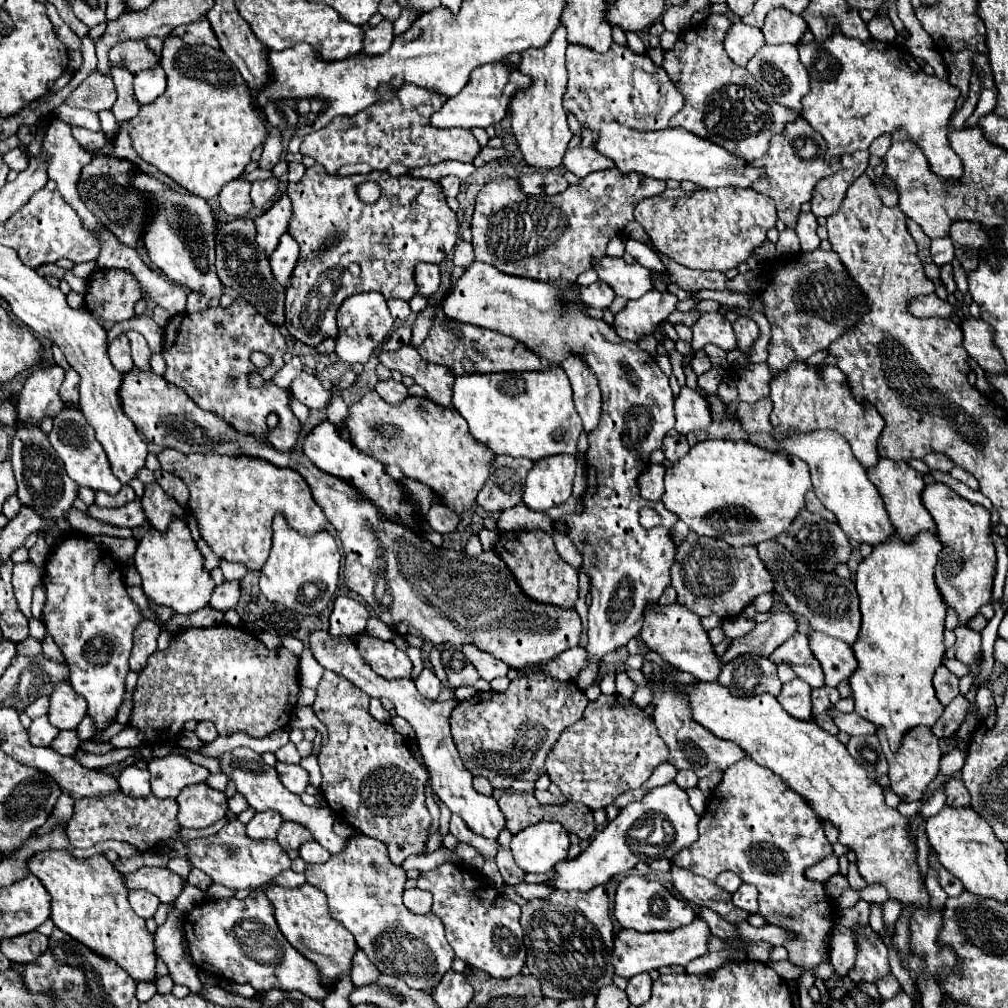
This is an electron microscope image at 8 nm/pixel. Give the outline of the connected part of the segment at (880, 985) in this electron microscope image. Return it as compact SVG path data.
M891 973L883 975L881 979L877 979L875 985L877 985L877 991L879 991L879 995L881 995L883 999L891 999L891 995L899 991L899 981L897 981Z

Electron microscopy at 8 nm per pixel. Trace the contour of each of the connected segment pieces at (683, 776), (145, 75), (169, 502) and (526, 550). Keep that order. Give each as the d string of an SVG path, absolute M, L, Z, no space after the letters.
M677 771L673 783L677 783L681 789L689 789L689 787L697 787L697 777L693 775L693 771Z
M161 67L141 71L133 79L133 95L139 105L153 103L163 91L165 91L165 71Z
M157 483L145 487L141 505L145 511L145 519L149 521L149 527L155 531L165 533L169 523L175 519L181 519L187 523L187 511L173 497L165 495L165 491Z
M541 529L509 531L509 533L499 531L499 541L495 543L493 551L505 561L507 569L513 573L523 595L527 595L529 599L537 603L549 603L549 605L557 605L563 609L575 607L577 591L579 591L577 571L559 557L549 533Z

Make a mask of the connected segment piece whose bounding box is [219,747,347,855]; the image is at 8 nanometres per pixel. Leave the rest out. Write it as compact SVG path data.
M237 747L233 751L227 751L219 757L219 767L235 783L237 793L241 793L255 811L277 809L283 815L283 821L295 821L295 823L301 823L301 825L309 827L309 831L315 835L315 841L321 847L325 847L331 855L337 855L337 853L345 851L347 837L341 837L333 831L333 819L335 819L333 809L329 809L329 807L309 807L309 805L301 803L299 795L293 795L291 791L287 791L283 787L275 767L265 765L255 751L251 751L249 747Z

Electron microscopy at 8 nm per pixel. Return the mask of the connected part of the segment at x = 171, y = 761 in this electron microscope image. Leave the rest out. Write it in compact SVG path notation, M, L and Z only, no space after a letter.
M171 753L149 763L151 793L155 797L177 797L181 787L203 783L209 771L197 763L191 763L185 755Z

